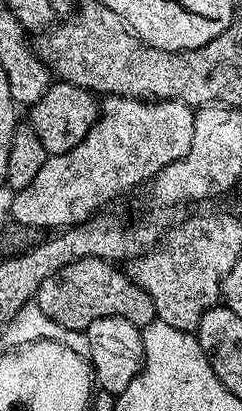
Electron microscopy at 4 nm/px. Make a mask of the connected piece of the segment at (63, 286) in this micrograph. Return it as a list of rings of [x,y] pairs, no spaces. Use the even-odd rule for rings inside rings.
[[[91,256],[70,262],[56,272],[50,274],[36,291],[34,303],[40,307],[42,314],[58,322],[58,326],[66,326],[79,332],[87,330],[90,322],[98,318],[126,318],[126,322],[134,322],[134,326],[143,330],[156,319],[154,302],[150,302],[150,294],[142,290],[128,277],[127,271],[116,269],[115,263],[99,260]]]

